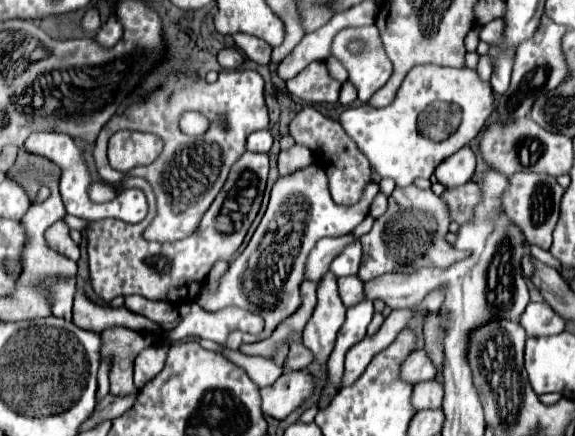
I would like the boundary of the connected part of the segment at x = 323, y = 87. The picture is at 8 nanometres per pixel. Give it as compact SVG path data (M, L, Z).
M325 60L311 62L295 78L287 80L287 92L291 97L308 104L338 103L339 88L341 84L329 76Z

